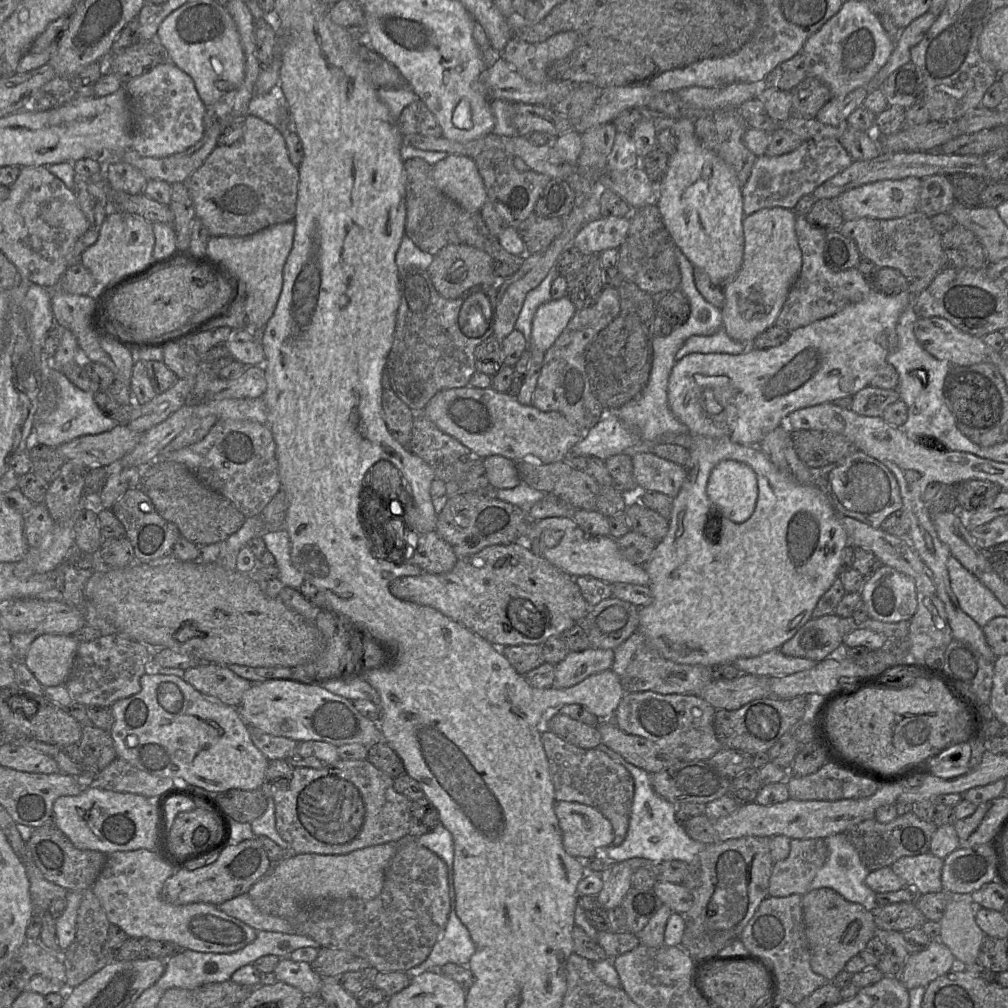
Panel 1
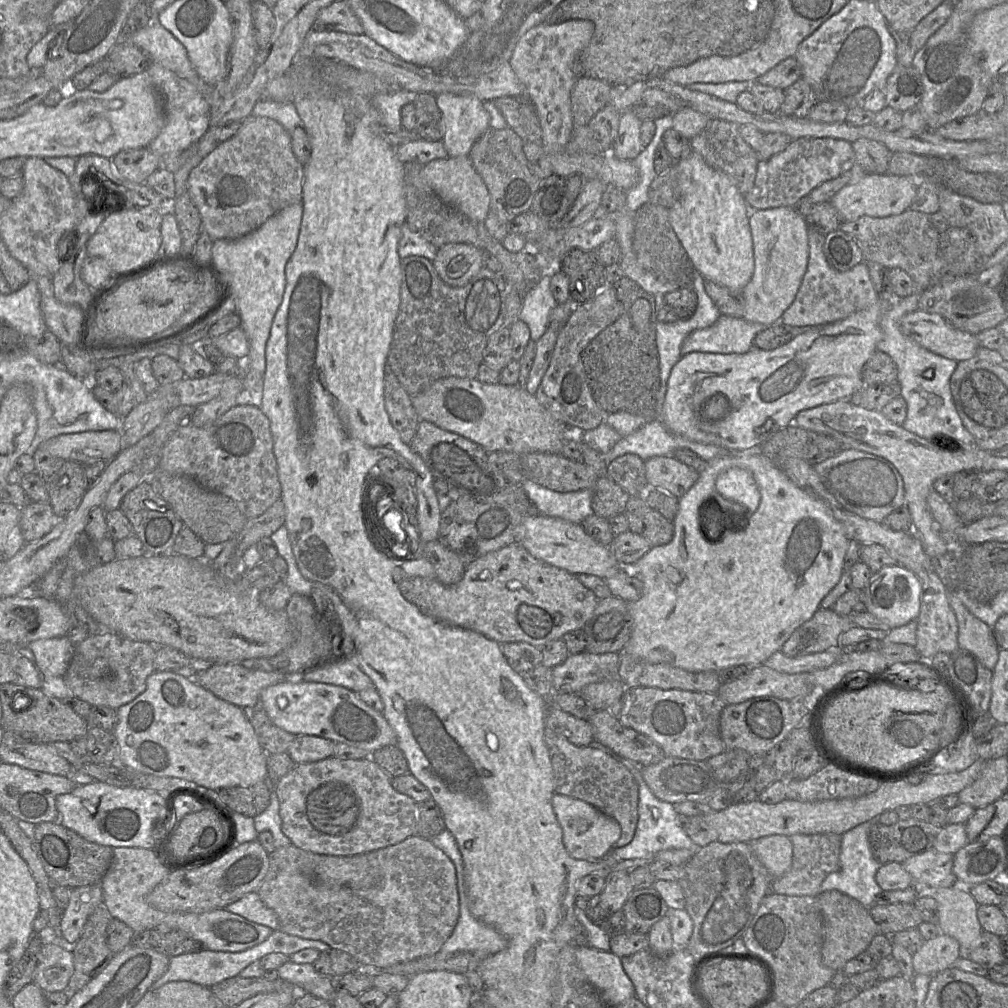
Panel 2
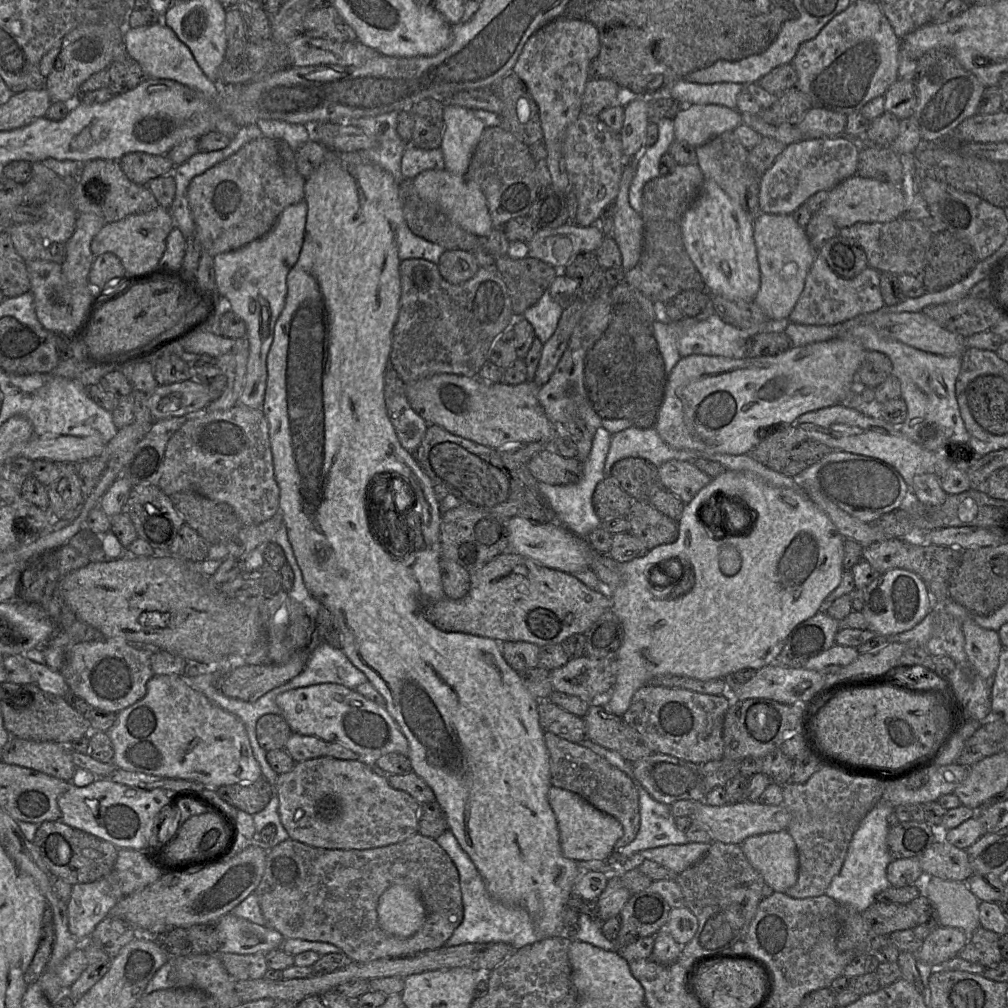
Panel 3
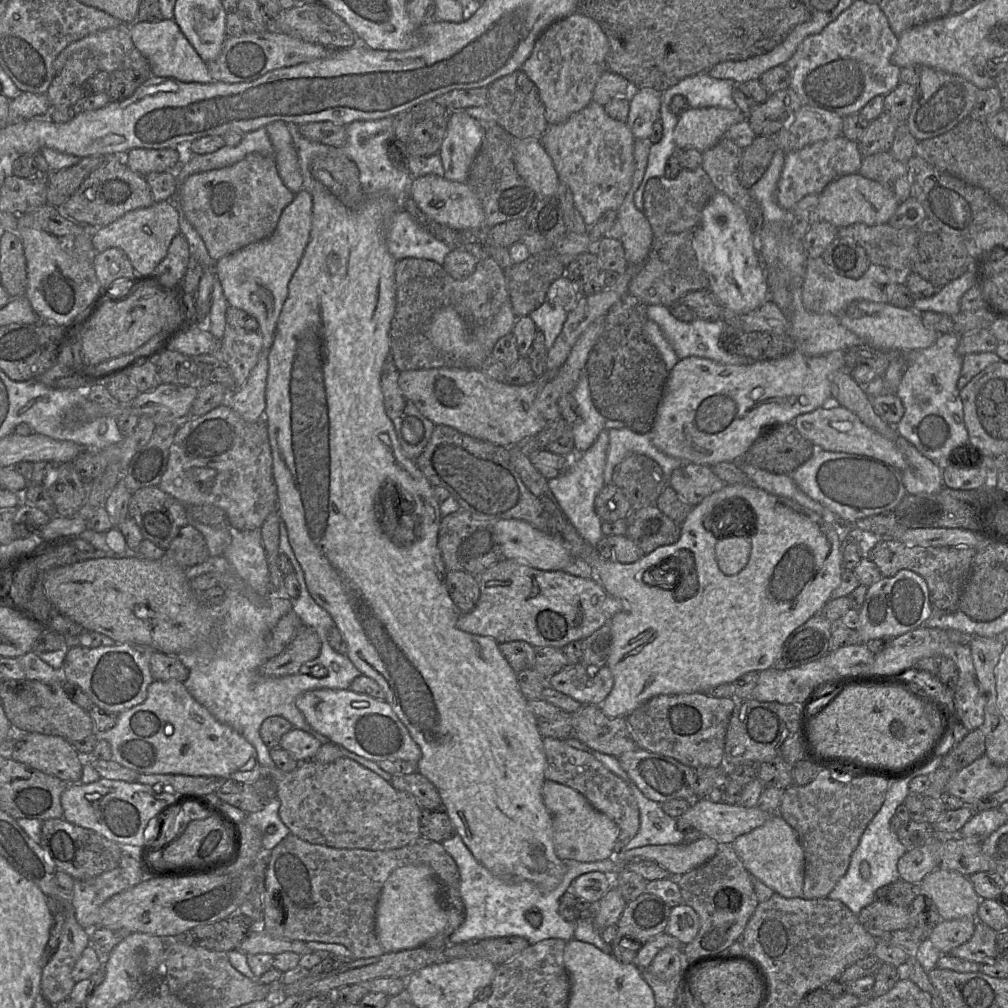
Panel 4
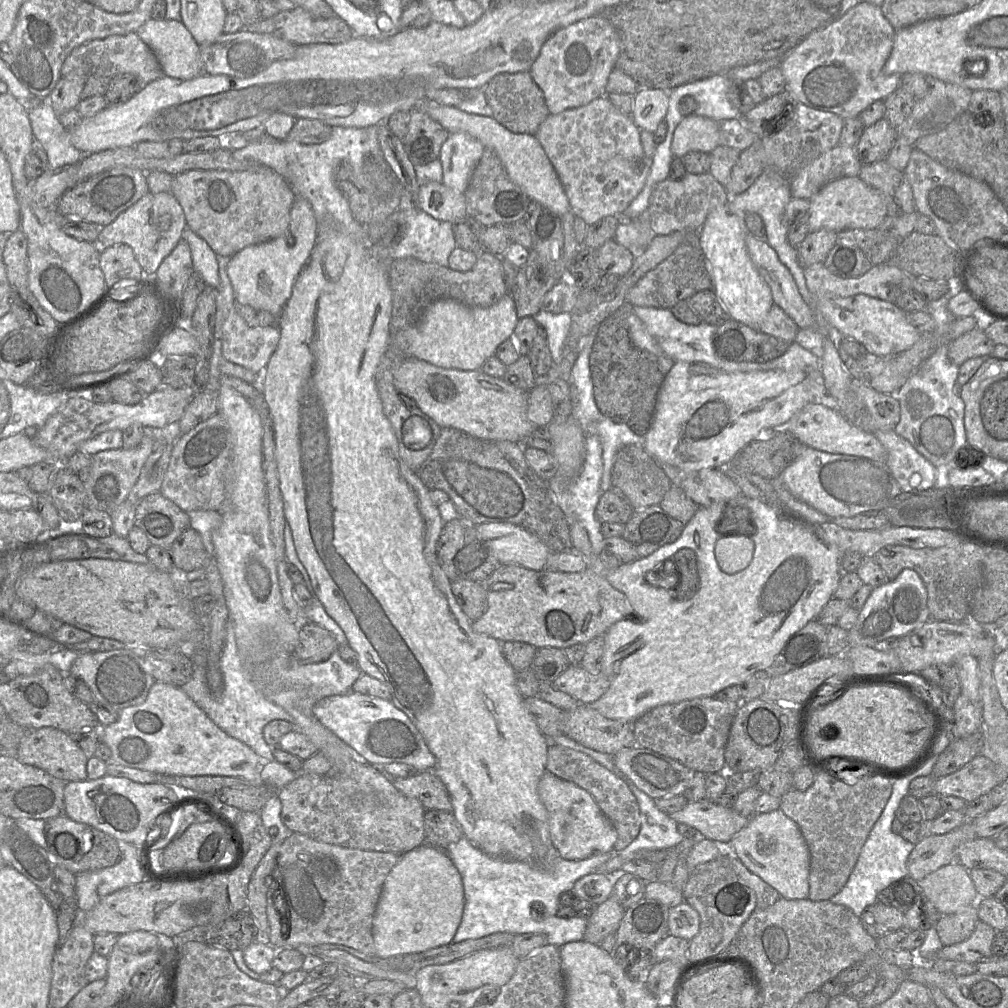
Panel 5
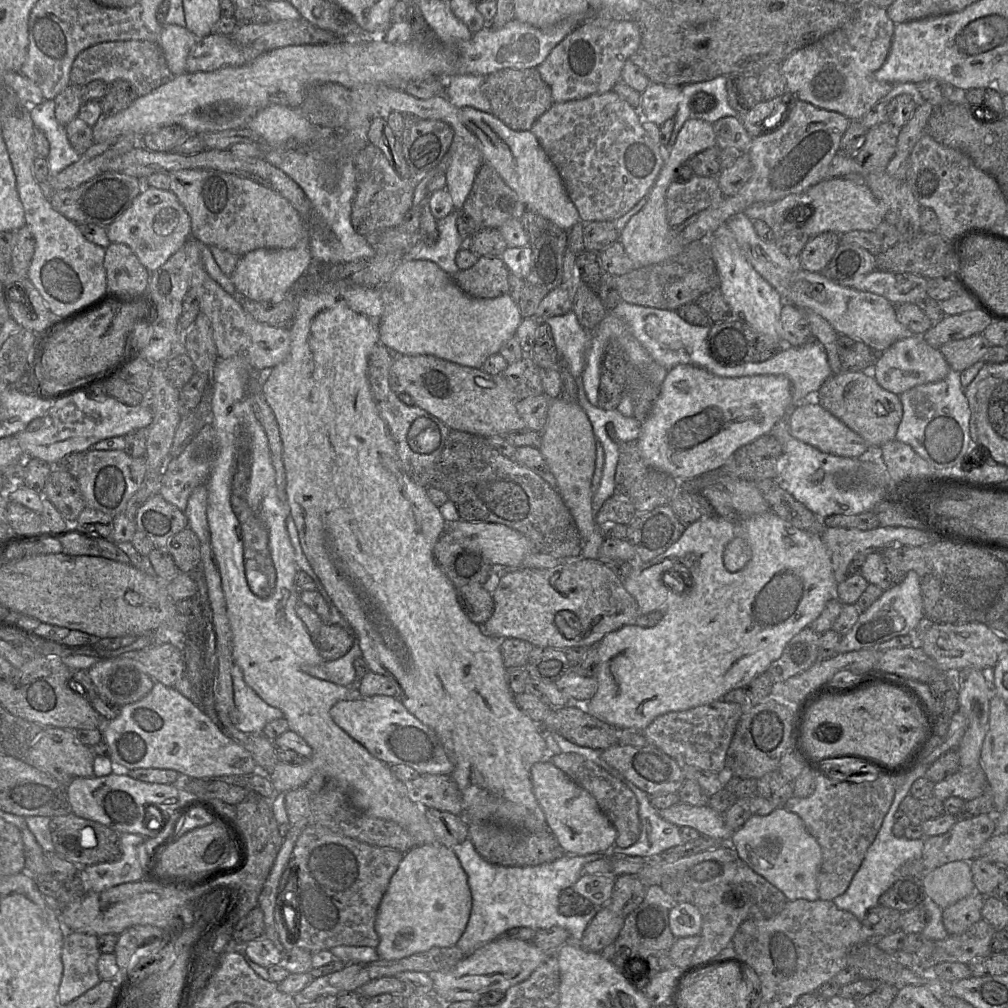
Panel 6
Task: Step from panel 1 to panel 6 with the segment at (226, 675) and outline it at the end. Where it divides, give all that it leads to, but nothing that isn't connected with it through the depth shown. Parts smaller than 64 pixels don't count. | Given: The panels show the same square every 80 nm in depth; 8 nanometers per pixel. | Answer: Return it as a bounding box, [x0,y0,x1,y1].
[312,623,355,660]

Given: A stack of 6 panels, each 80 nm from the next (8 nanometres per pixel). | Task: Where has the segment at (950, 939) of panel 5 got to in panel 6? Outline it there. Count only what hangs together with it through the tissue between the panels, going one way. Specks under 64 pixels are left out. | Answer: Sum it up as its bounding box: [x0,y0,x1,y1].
[942,893,983,935]

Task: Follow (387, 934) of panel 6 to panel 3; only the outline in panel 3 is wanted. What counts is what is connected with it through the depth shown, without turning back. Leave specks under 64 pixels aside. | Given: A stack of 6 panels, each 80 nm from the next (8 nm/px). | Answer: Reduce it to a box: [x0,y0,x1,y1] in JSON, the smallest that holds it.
[378,884,426,938]

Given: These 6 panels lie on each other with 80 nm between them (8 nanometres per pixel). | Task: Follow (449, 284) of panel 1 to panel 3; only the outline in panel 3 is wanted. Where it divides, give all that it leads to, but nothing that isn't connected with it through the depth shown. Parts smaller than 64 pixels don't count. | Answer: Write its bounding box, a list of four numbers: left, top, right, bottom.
[437,249,479,284]

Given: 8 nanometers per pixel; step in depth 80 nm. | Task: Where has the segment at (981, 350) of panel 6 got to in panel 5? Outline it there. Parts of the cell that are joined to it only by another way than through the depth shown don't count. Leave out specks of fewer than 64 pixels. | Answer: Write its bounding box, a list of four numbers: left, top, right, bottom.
[948,325,995,366]

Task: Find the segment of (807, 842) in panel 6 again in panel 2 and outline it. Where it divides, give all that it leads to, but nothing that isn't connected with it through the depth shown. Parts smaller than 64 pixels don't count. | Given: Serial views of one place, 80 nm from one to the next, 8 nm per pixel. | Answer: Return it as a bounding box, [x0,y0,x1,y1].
[749,835,793,880]

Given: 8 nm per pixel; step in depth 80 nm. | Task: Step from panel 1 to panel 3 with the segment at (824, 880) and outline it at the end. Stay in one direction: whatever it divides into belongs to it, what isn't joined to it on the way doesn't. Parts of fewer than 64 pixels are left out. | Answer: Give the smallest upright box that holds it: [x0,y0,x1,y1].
[825,801,894,912]

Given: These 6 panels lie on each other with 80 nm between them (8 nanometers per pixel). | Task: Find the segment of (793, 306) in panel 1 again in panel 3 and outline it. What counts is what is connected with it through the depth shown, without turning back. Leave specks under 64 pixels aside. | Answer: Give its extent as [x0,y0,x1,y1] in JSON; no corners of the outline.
[788,251,884,325]

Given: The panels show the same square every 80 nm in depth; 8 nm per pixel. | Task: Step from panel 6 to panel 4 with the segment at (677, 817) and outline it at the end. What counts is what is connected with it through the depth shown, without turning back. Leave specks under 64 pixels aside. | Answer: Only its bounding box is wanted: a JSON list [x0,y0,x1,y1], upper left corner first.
[679,799,772,845]

